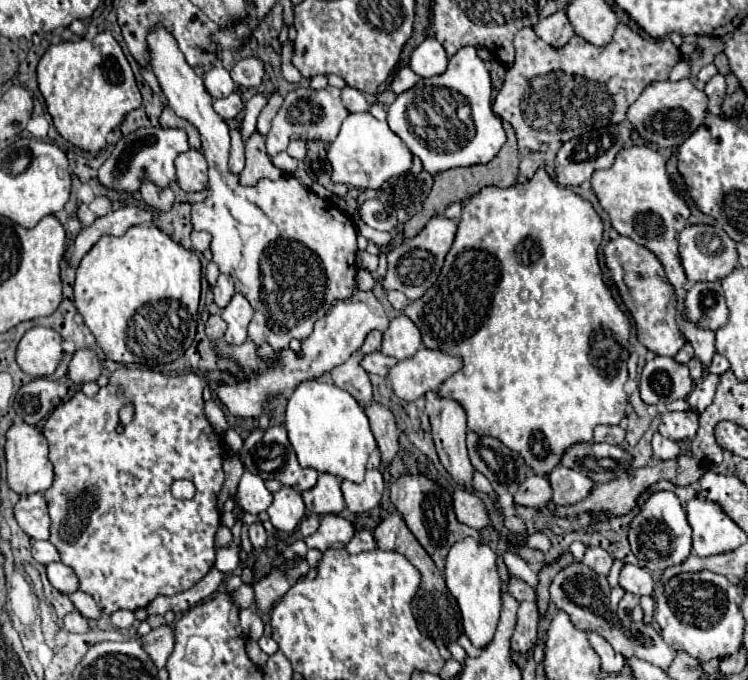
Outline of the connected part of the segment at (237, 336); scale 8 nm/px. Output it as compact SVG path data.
M236 293L232 297L232 301L228 303L228 307L222 309L222 319L228 323L228 329L226 329L226 343L230 345L242 345L246 341L246 329L248 329L248 323L252 319L252 307L250 303L240 295Z

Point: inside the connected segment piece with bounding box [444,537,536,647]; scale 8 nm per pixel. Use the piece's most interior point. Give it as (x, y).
(471, 573)

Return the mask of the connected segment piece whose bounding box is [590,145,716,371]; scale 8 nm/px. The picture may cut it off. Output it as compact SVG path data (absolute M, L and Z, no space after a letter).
M634 145L634 147L620 151L620 155L616 157L616 161L610 169L596 171L590 179L590 183L592 183L594 193L600 199L600 205L608 211L612 227L620 235L630 237L632 241L650 249L660 259L660 263L664 265L666 277L672 283L676 299L678 299L676 309L678 309L678 315L680 315L682 333L692 343L696 357L702 361L702 367L706 371L712 355L716 353L714 333L710 329L700 327L696 321L690 321L686 317L684 299L686 299L688 279L686 279L684 267L682 267L680 257L678 257L678 235L688 223L690 209L688 209L686 201L672 189L670 177L666 173L666 159L658 151L654 151L646 145Z

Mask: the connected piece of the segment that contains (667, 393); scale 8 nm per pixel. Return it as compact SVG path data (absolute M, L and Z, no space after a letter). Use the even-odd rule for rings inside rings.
M654 357L644 365L640 377L640 397L644 403L670 403L684 399L692 391L692 379L686 365L676 363L672 357Z

